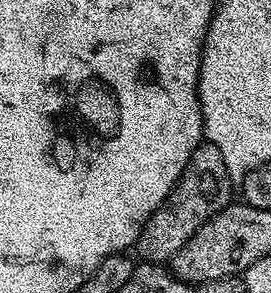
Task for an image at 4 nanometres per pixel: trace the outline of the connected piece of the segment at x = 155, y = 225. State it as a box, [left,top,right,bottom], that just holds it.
[134,141,234,264]

